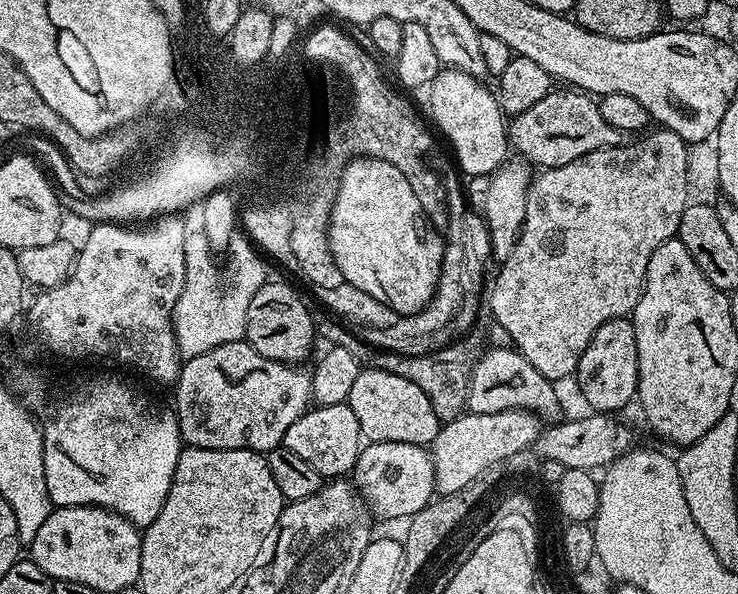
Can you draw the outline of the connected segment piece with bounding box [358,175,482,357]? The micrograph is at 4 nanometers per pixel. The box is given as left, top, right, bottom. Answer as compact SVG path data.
M455 175L448 180L448 186L452 210L451 239L444 242L444 257L440 263L436 292L421 312L399 317L394 326L382 324L378 328L361 327L358 332L360 339L376 348L383 348L386 352L397 352L403 356L431 357L432 353L453 343L463 328L471 329L476 323L482 305L480 292L476 289L476 272L472 269L472 260L468 257L468 244L464 241L466 196L460 180Z

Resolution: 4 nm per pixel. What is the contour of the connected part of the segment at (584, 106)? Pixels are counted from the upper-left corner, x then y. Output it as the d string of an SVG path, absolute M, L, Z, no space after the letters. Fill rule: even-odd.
M559 90L548 92L546 98L540 99L539 102L534 102L534 106L530 106L528 110L522 110L522 114L511 117L507 121L507 143L517 157L523 158L532 166L540 164L536 166L541 169L557 168L558 166L566 166L566 162L574 162L594 150L617 148L619 144L629 143L629 133L614 130L614 126L610 126L610 122L606 122L606 118L602 118L599 103L589 93L579 90L564 91L568 92L559 92Z

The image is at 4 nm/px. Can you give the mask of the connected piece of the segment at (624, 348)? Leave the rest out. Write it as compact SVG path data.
M631 319L611 320L606 322L590 338L590 346L582 354L574 373L574 380L580 383L580 392L589 404L591 411L596 414L616 414L619 408L624 408L628 403L633 403L638 386L638 342L634 338Z

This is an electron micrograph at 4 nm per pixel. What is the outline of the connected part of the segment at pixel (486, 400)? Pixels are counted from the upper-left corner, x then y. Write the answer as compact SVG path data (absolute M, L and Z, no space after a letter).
M515 347L493 348L479 353L472 366L472 377L468 380L468 412L494 414L507 408L523 408L536 413L544 422L556 422L561 419L560 396L556 393L557 385L548 380Z

